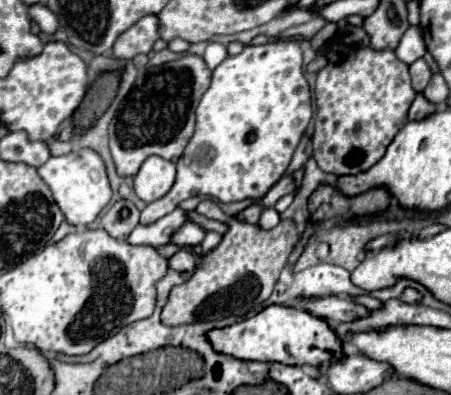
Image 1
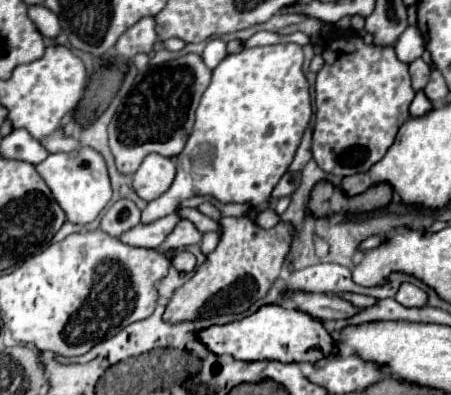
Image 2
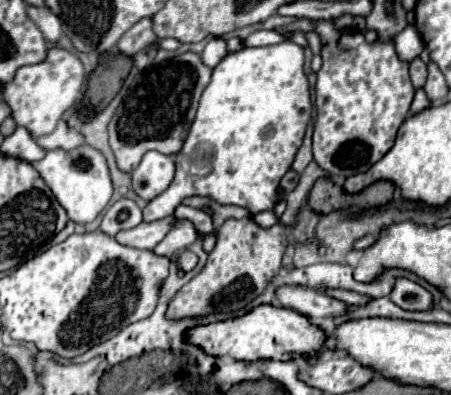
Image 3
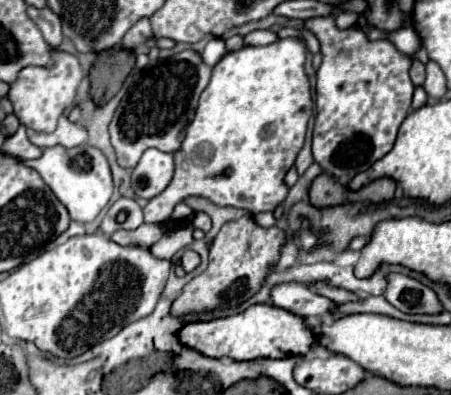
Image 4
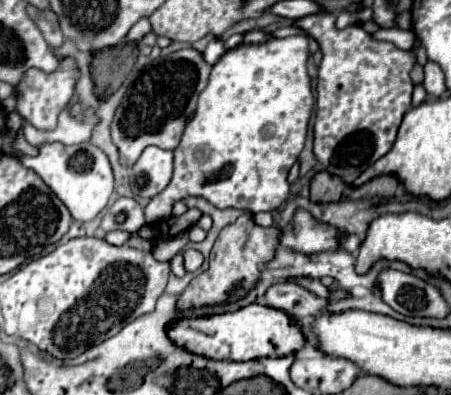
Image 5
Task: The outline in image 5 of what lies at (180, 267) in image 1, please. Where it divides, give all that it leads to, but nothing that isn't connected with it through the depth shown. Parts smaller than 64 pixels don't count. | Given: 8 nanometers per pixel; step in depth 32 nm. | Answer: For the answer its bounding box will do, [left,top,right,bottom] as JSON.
[184,248,202,272]

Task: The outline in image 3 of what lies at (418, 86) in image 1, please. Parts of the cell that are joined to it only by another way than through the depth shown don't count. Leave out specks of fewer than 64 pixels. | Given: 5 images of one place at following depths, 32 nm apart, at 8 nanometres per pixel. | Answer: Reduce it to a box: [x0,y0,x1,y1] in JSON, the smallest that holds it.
[410,60,428,90]

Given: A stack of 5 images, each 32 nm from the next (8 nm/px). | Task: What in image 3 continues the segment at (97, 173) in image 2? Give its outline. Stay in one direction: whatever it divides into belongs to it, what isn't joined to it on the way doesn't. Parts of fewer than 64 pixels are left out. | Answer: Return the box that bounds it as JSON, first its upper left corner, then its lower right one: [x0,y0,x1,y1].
[32,144,112,224]

